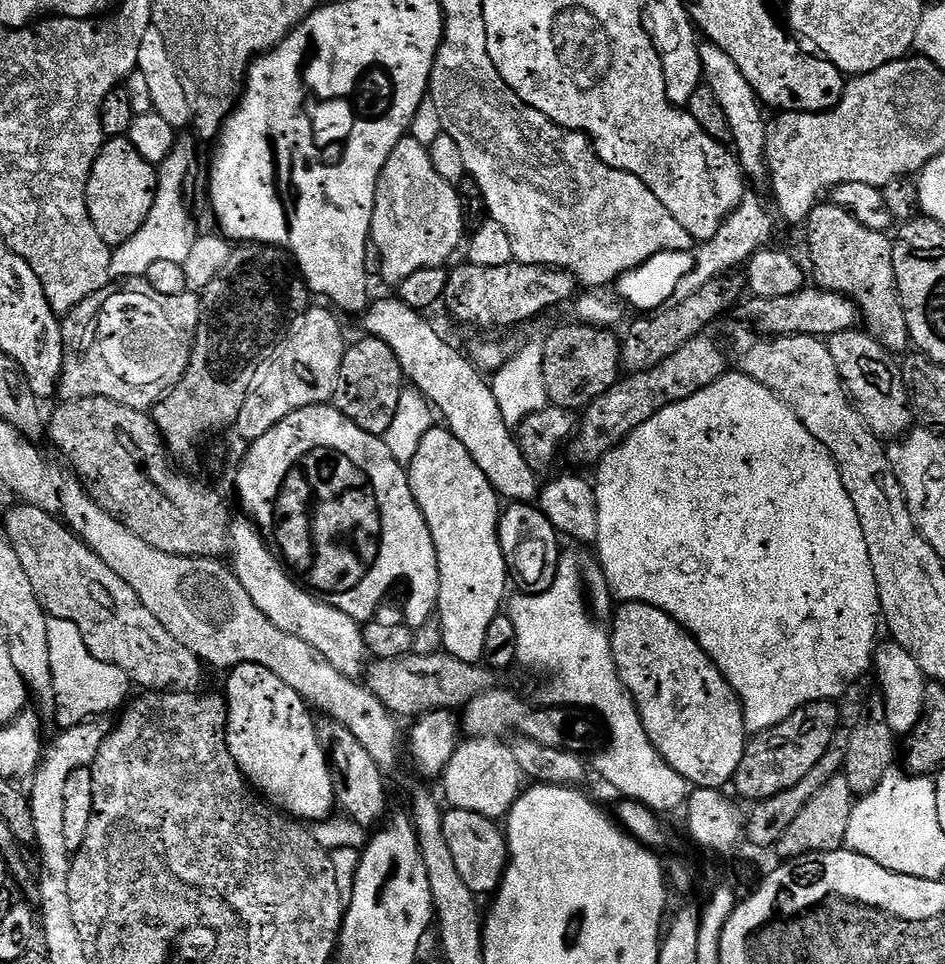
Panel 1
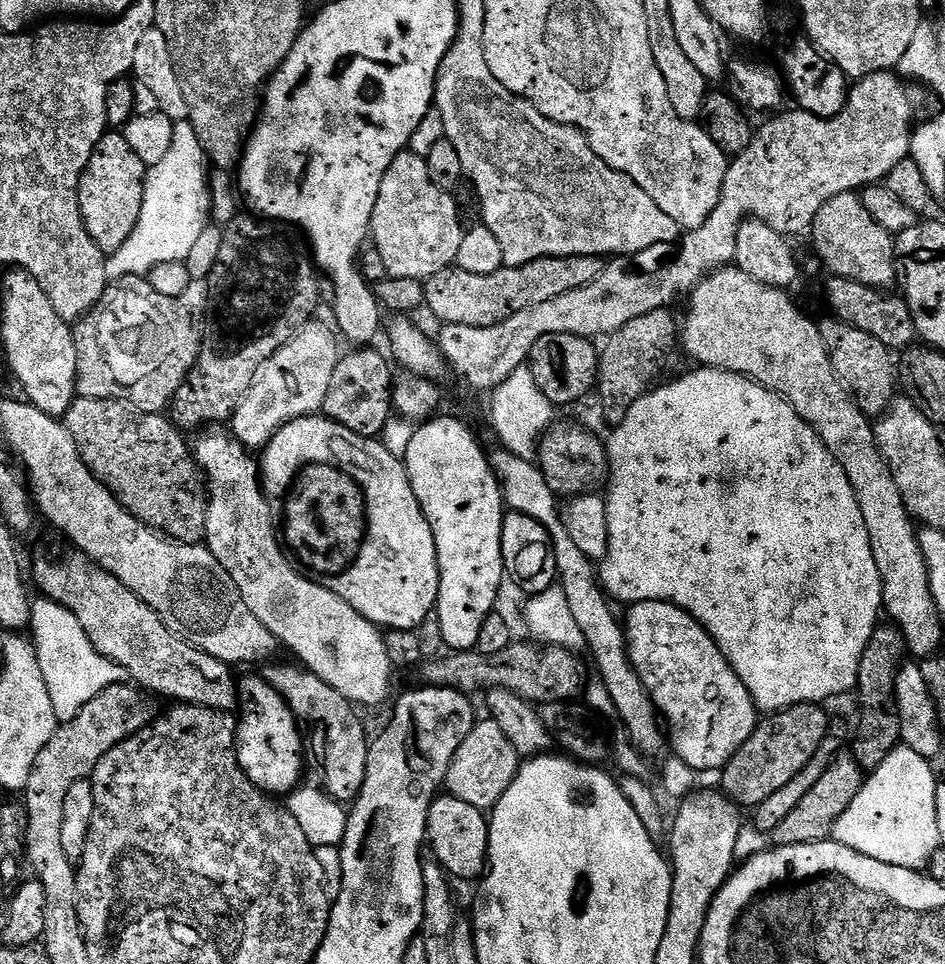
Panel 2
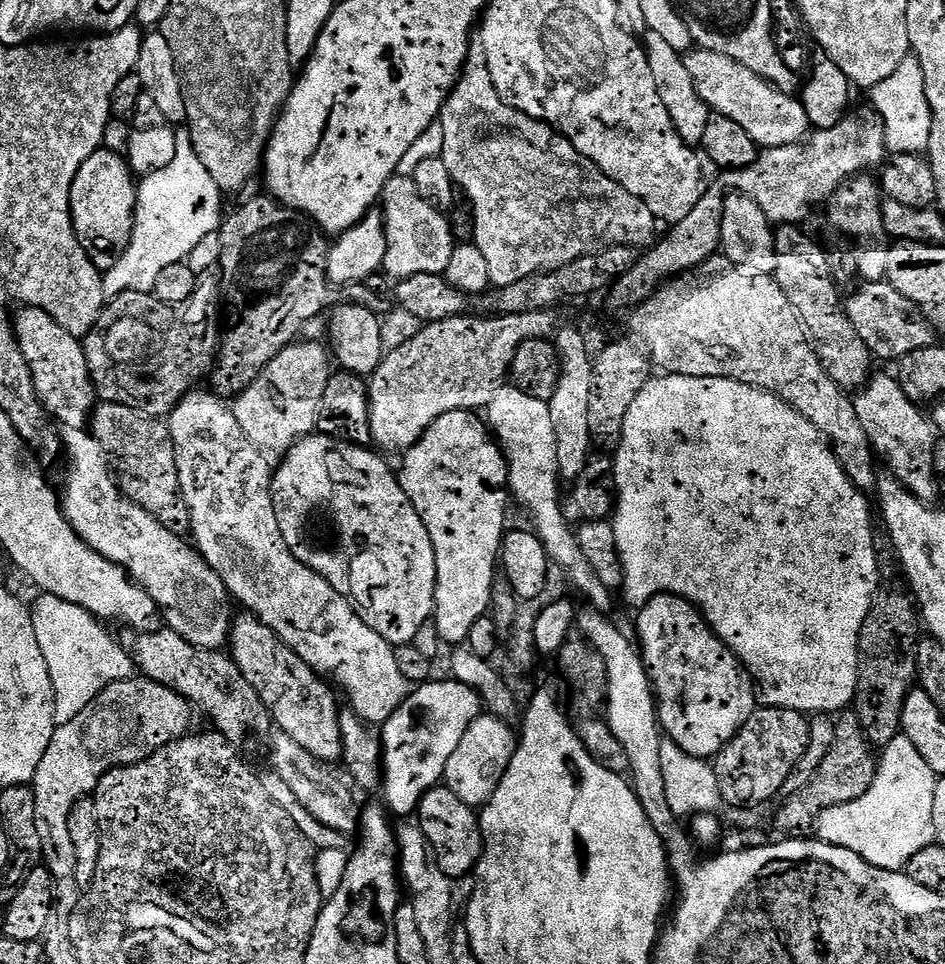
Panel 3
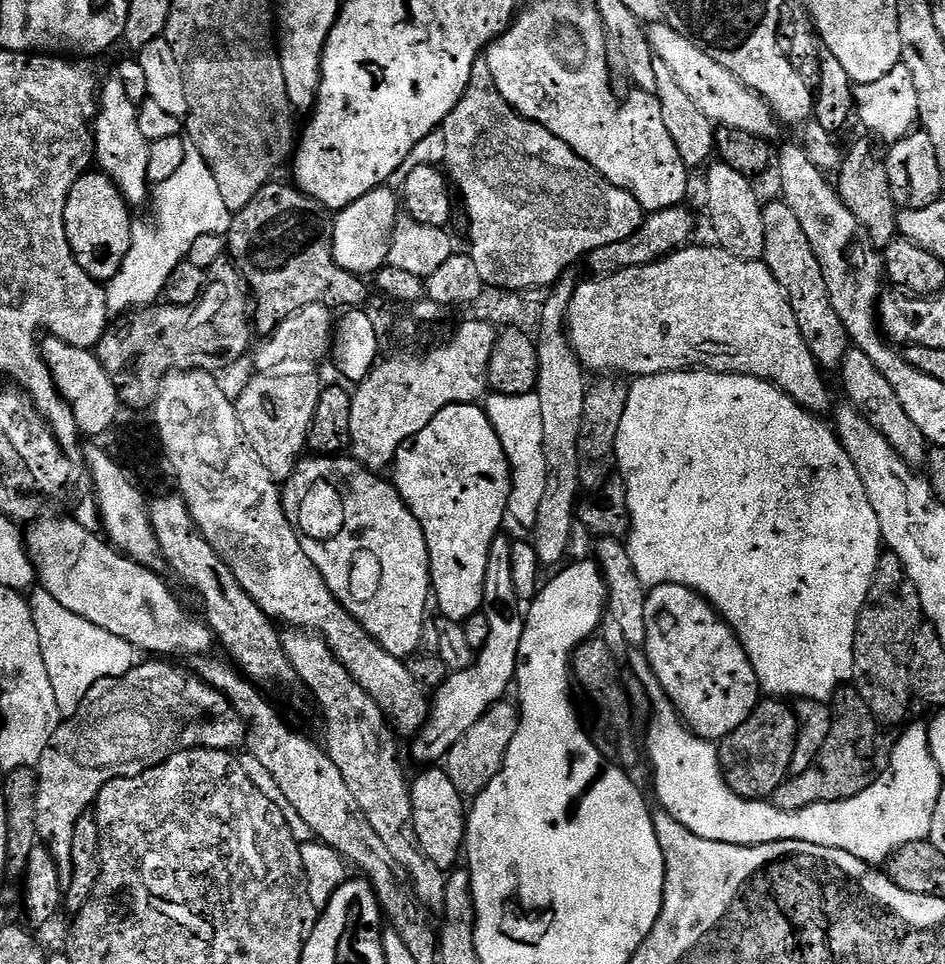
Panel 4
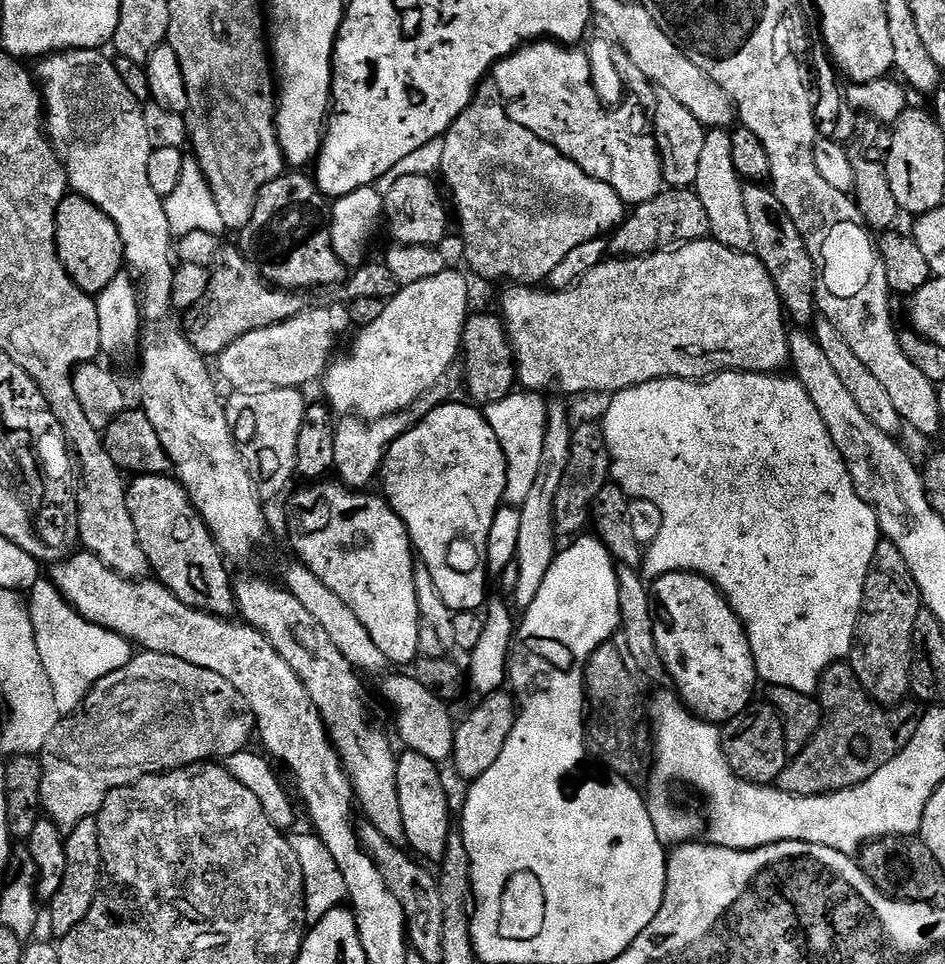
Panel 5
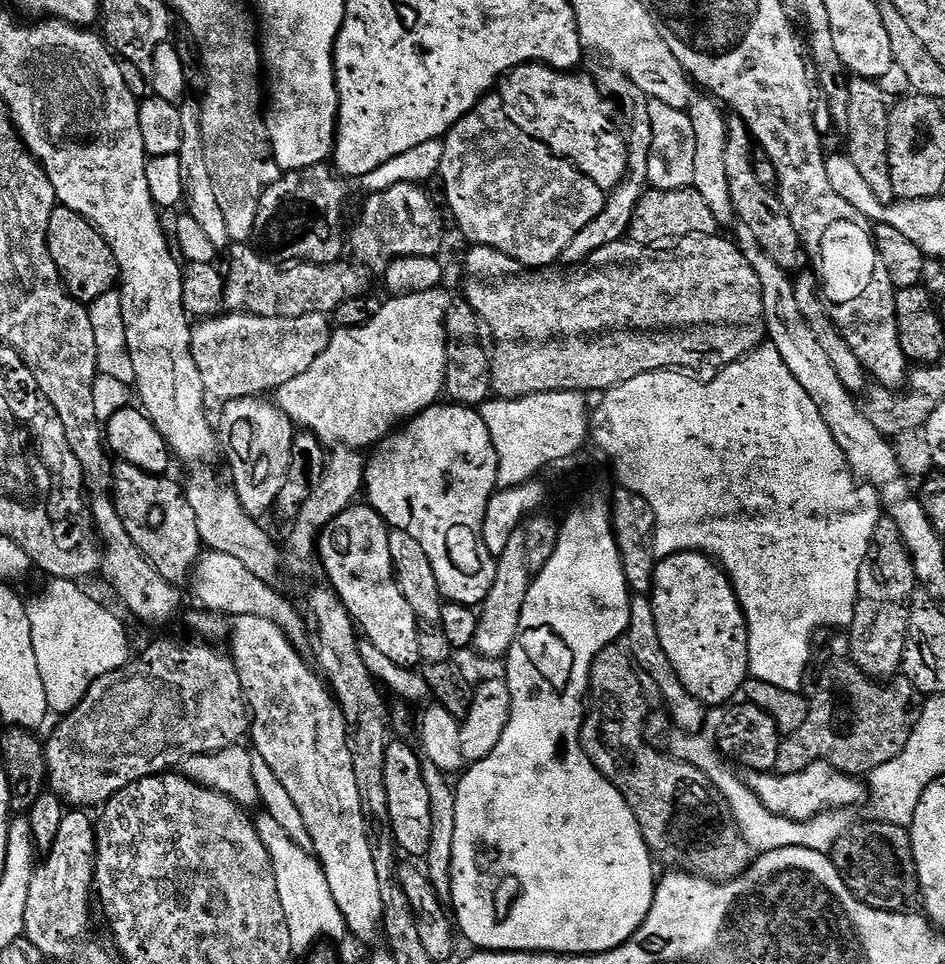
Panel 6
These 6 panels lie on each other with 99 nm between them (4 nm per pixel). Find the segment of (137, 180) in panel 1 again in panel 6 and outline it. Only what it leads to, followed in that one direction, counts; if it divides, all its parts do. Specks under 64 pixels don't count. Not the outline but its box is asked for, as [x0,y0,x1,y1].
[48,206,120,305]

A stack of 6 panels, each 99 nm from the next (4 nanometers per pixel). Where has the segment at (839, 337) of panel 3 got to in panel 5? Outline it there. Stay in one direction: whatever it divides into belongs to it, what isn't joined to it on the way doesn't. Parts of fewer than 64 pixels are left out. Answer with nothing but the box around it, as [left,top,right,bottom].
[742,183,818,325]

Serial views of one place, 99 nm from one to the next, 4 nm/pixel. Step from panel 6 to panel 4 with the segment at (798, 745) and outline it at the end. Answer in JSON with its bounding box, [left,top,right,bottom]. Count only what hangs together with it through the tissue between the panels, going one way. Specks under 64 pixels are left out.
[770,686,894,812]

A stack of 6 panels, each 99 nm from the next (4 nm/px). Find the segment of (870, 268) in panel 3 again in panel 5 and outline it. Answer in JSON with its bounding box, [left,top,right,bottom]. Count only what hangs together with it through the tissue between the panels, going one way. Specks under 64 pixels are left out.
[847,118,902,234]

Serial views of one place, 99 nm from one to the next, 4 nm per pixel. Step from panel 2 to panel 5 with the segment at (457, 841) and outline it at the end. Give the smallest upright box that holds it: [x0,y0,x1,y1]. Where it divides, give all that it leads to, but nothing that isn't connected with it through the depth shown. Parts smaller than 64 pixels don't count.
[396,751,454,862]

